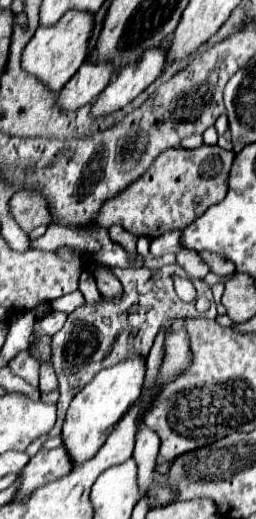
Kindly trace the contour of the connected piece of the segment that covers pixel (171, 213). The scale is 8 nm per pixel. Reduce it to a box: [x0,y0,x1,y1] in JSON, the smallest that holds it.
[97,145,235,237]

